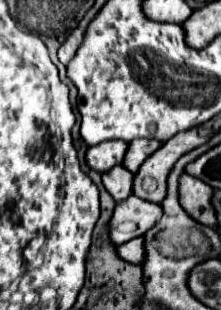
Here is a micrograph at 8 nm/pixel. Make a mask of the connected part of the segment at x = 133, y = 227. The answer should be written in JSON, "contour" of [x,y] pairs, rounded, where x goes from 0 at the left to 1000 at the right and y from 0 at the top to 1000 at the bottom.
{"contour":[[[588,632],[534,652],[498,710],[498,768],[516,787],[561,787],[597,768],[652,761],[733,703],[733,665],[661,652],[624,632]]]}

